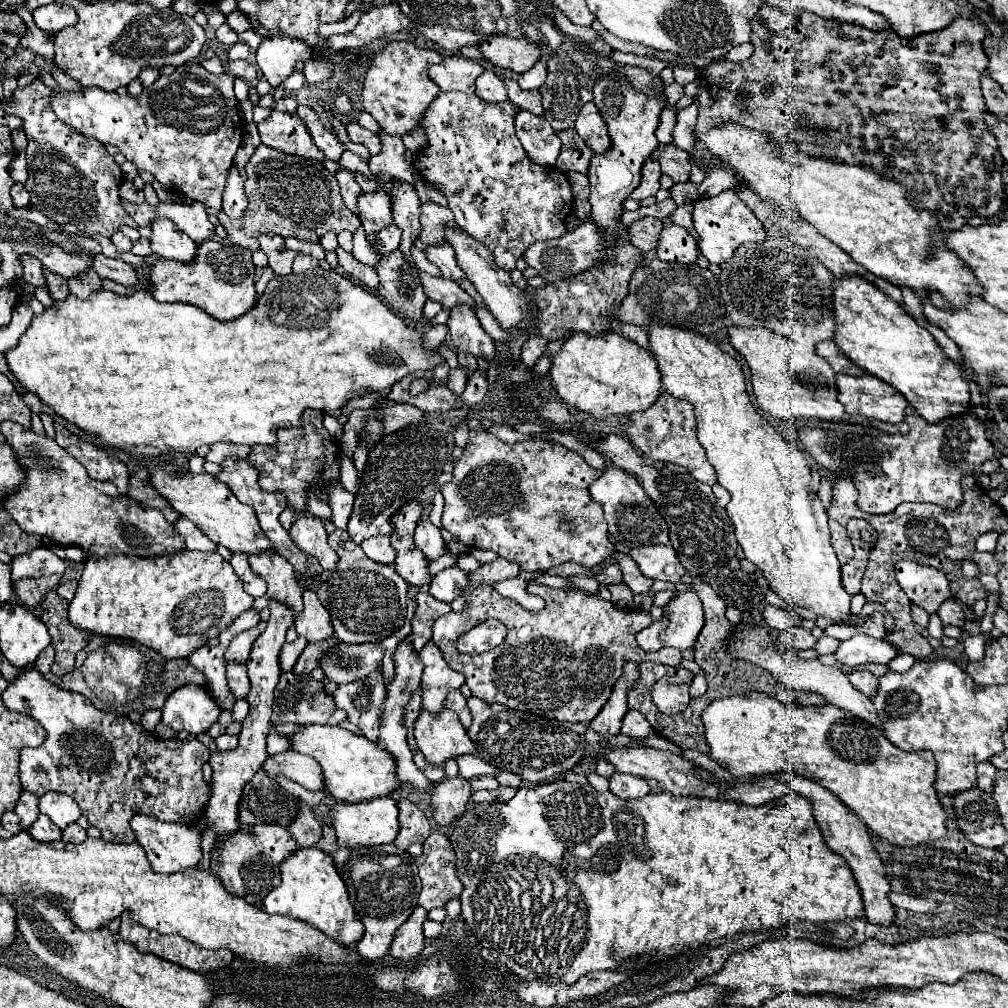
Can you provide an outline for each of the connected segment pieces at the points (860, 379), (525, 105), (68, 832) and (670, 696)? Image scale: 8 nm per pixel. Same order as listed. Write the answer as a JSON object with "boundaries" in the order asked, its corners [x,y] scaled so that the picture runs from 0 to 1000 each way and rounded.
{"boundaries":[[[[831,371],[829,383],[831,397],[837,401],[841,411],[853,411],[881,421],[897,417],[897,405],[901,403],[899,395],[873,375],[867,375],[865,371]]],[[[502,77],[500,83],[502,83],[502,87],[504,87],[504,99],[506,99],[508,103],[512,103],[514,107],[524,109],[524,111],[528,111],[528,113],[532,113],[532,115],[538,115],[538,113],[540,113],[540,107],[538,107],[536,91],[534,91],[534,89],[528,89],[528,91],[518,89],[518,87],[514,85],[514,81],[512,81],[512,79],[506,79],[506,77]]],[[[73,815],[73,817],[69,817],[67,821],[62,823],[62,833],[63,833],[63,835],[79,837],[79,835],[83,835],[85,831],[87,831],[87,829],[85,829],[85,823],[83,823],[77,815]]],[[[659,672],[648,681],[647,693],[659,708],[669,710],[677,706],[685,696],[683,679],[664,679]]]]}

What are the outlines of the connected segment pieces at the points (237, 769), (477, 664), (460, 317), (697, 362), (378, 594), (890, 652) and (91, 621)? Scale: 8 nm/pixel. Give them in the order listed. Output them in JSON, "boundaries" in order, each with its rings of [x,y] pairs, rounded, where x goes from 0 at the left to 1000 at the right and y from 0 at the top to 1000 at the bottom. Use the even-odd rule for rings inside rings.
{"boundaries":[[[[276,595],[268,597],[268,615],[266,623],[256,631],[254,639],[250,641],[248,655],[244,657],[246,673],[250,677],[250,683],[244,690],[248,698],[248,708],[244,710],[238,726],[238,738],[232,744],[216,744],[208,748],[208,760],[212,764],[210,770],[210,792],[204,802],[204,817],[210,819],[218,831],[222,831],[226,825],[236,823],[236,794],[240,790],[240,784],[244,776],[250,774],[250,770],[256,766],[260,756],[266,752],[264,748],[264,730],[268,726],[268,710],[270,710],[270,698],[272,698],[272,683],[278,675],[278,659],[276,659],[276,647],[282,639],[286,623],[292,619],[292,607],[284,603],[284,599],[276,599]]],[[[524,577],[522,585],[540,593],[542,603],[524,607],[514,597],[496,591],[488,581],[476,581],[464,587],[464,603],[460,607],[446,607],[431,617],[429,635],[438,645],[444,661],[462,671],[462,679],[472,692],[540,712],[585,718],[601,698],[621,655],[647,655],[659,661],[673,661],[677,655],[675,645],[667,642],[656,643],[649,649],[633,643],[631,627],[647,617],[647,611],[641,607],[613,605],[607,597],[573,583],[554,585]],[[484,613],[492,613],[504,623],[500,639],[473,650],[454,647],[454,631]]],[[[454,304],[448,308],[444,325],[448,339],[456,349],[464,349],[472,355],[480,353],[484,357],[492,357],[490,337],[480,329],[472,312],[464,304]]],[[[645,321],[643,343],[653,357],[653,367],[657,371],[661,389],[688,401],[692,437],[700,444],[702,456],[712,468],[712,480],[726,490],[720,508],[730,524],[730,536],[736,542],[740,554],[756,565],[764,577],[764,583],[782,599],[800,601],[810,609],[829,617],[841,617],[843,589],[833,577],[833,558],[827,550],[827,544],[823,542],[821,510],[812,490],[804,484],[804,464],[798,448],[792,446],[788,438],[782,438],[770,425],[766,425],[766,421],[746,401],[736,361],[700,333],[673,325],[669,321]]],[[[333,525],[325,532],[325,539],[335,548],[337,558],[331,565],[319,565],[312,554],[306,552],[306,571],[315,569],[317,579],[313,579],[313,587],[317,597],[329,611],[331,629],[337,637],[343,639],[359,639],[359,637],[379,637],[387,629],[391,629],[403,611],[403,585],[405,579],[397,573],[391,562],[381,562],[369,558],[355,540],[351,540],[345,528]]],[[[851,629],[841,635],[835,635],[827,651],[833,659],[839,659],[845,663],[861,657],[883,657],[887,651],[891,651],[891,647],[879,635],[869,635],[865,631]]],[[[169,548],[169,552],[129,552],[105,550],[103,554],[87,554],[77,577],[77,585],[69,597],[67,613],[75,623],[91,629],[129,633],[157,645],[163,653],[185,653],[194,643],[214,633],[236,609],[250,601],[252,593],[242,585],[242,577],[216,548]]]]}

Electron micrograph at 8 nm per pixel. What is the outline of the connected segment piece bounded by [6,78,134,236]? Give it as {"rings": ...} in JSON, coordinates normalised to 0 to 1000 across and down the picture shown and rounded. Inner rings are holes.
{"rings":[[[36,77],[32,83],[16,87],[12,103],[6,107],[6,111],[24,119],[24,131],[28,135],[26,188],[30,192],[30,204],[54,220],[73,222],[89,234],[111,234],[123,222],[133,224],[133,218],[121,206],[121,169],[113,161],[113,155],[105,151],[101,141],[85,137],[67,123],[62,123],[50,107],[50,93],[52,89]]]}

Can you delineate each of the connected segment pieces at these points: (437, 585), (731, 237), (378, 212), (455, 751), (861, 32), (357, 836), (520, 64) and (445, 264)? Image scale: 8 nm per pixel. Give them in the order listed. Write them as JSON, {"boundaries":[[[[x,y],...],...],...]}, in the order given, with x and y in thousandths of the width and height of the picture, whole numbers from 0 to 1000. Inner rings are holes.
{"boundaries":[[[[446,562],[446,563],[435,567],[429,573],[429,577],[427,577],[427,589],[433,595],[438,595],[438,597],[446,599],[464,579],[466,579],[464,569],[458,567],[454,562]]],[[[718,188],[712,194],[688,198],[687,218],[688,218],[688,226],[694,232],[692,246],[706,262],[722,260],[728,254],[728,250],[738,242],[744,242],[744,240],[756,242],[760,238],[758,224],[752,220],[746,208],[736,198],[732,198],[728,188]]],[[[379,185],[371,190],[359,190],[355,194],[355,214],[363,228],[363,232],[375,230],[381,224],[389,222],[389,208],[387,208],[387,196],[379,188]]],[[[438,702],[435,710],[419,704],[411,716],[411,732],[415,744],[433,760],[438,760],[444,752],[472,746],[454,708],[444,702]]],[[[756,4],[756,10],[752,12],[752,16],[744,22],[746,24],[746,44],[748,44],[748,54],[738,60],[738,62],[722,62],[722,60],[710,60],[708,63],[698,67],[698,73],[692,75],[692,93],[690,97],[694,99],[694,111],[692,111],[692,121],[690,127],[694,131],[704,129],[706,125],[712,125],[716,121],[730,121],[754,131],[760,131],[766,135],[766,139],[774,141],[774,143],[790,143],[792,147],[796,145],[798,151],[806,151],[810,155],[823,155],[829,159],[837,159],[841,163],[857,163],[857,165],[865,165],[867,169],[871,169],[873,173],[881,173],[881,169],[889,167],[893,169],[891,179],[895,183],[899,183],[903,198],[907,202],[911,202],[913,206],[921,206],[925,212],[929,212],[935,228],[952,228],[954,224],[958,224],[958,220],[976,210],[976,216],[986,214],[994,200],[996,200],[996,185],[994,185],[994,177],[992,171],[986,167],[986,151],[988,151],[988,139],[986,135],[980,131],[978,123],[976,123],[976,99],[974,99],[974,89],[972,89],[972,73],[978,69],[978,54],[974,48],[974,40],[980,32],[978,24],[966,16],[966,18],[950,18],[946,20],[942,26],[938,26],[933,32],[927,34],[913,34],[907,38],[893,38],[887,30],[875,30],[875,32],[865,32],[861,28],[855,26],[845,26],[845,24],[831,24],[829,20],[819,20],[813,18],[806,12],[780,12],[776,8],[770,6],[762,6]]],[[[387,790],[355,798],[333,798],[333,802],[327,806],[327,817],[333,821],[337,839],[389,837],[395,829],[395,798]]],[[[482,36],[482,40],[478,42],[480,44],[474,46],[474,50],[480,54],[484,62],[510,71],[522,71],[530,62],[538,58],[536,48],[518,38]]],[[[427,242],[427,244],[423,244],[421,250],[423,250],[423,256],[438,268],[440,276],[448,276],[448,278],[462,276],[458,266],[452,262],[452,254],[450,254],[450,248],[446,242],[435,242],[435,244]]]]}

